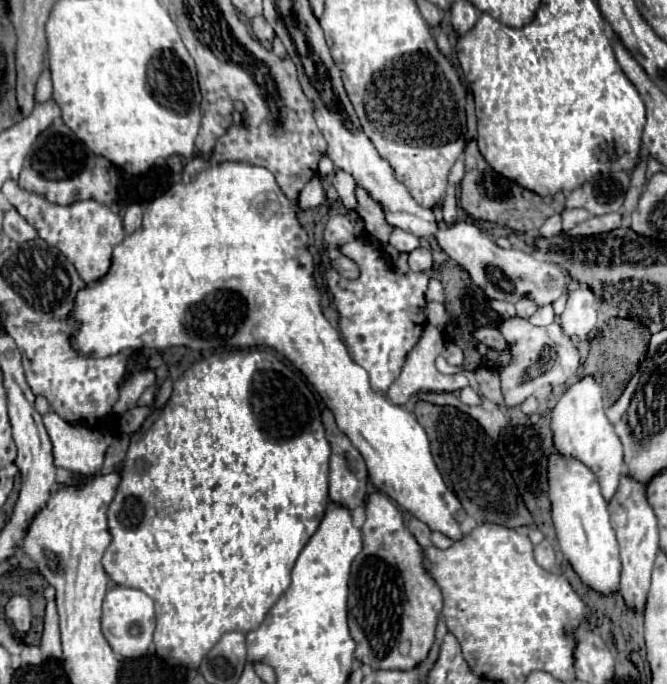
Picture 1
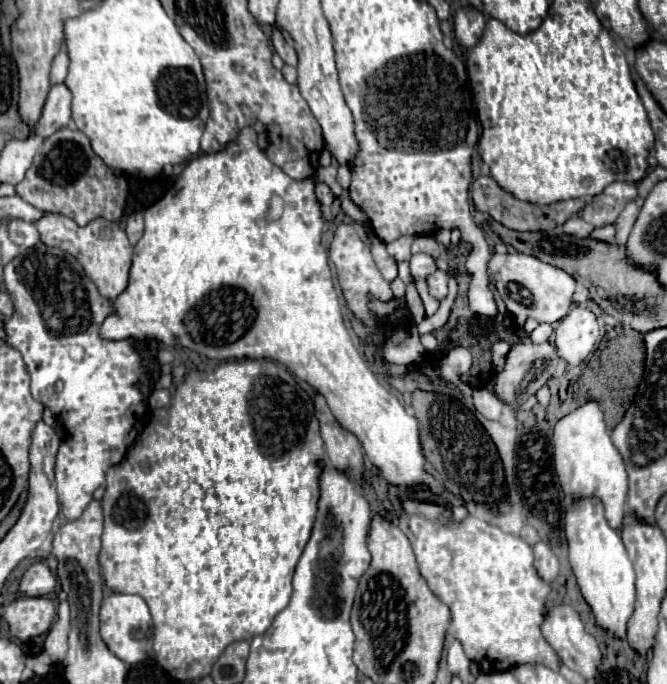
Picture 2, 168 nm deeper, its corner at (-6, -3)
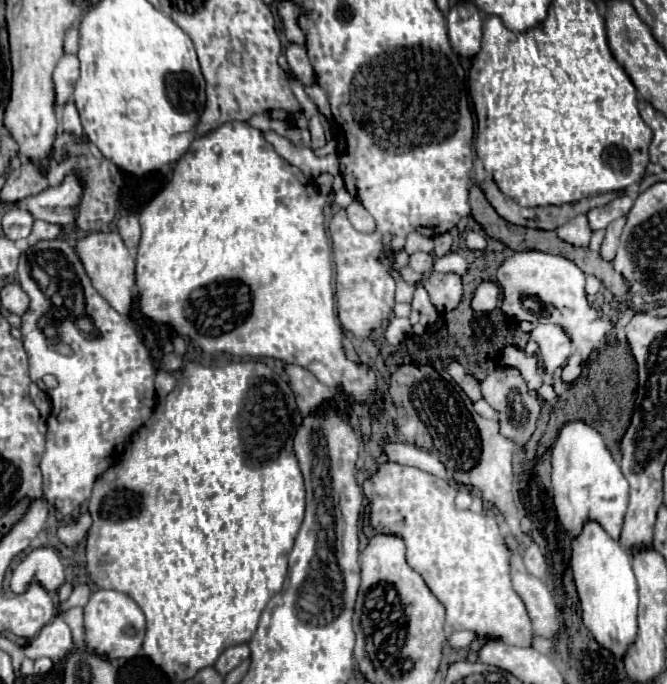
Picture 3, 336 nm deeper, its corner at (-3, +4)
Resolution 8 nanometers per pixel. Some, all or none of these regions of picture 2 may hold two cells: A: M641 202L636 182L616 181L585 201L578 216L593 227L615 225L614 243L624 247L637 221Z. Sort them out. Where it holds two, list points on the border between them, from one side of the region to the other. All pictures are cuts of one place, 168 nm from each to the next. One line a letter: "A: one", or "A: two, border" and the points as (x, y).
A: two, border (638, 199), (631, 199), (622, 208), (614, 220), (614, 224)

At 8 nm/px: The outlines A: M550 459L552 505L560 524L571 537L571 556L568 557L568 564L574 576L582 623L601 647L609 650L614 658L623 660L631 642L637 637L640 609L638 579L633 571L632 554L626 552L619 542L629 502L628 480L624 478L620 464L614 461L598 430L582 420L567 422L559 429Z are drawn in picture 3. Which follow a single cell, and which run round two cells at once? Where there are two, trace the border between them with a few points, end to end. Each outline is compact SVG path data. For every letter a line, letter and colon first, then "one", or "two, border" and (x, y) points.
A: two, border (571, 540), (581, 532), (581, 528), (589, 520), (594, 520), (618, 541)

